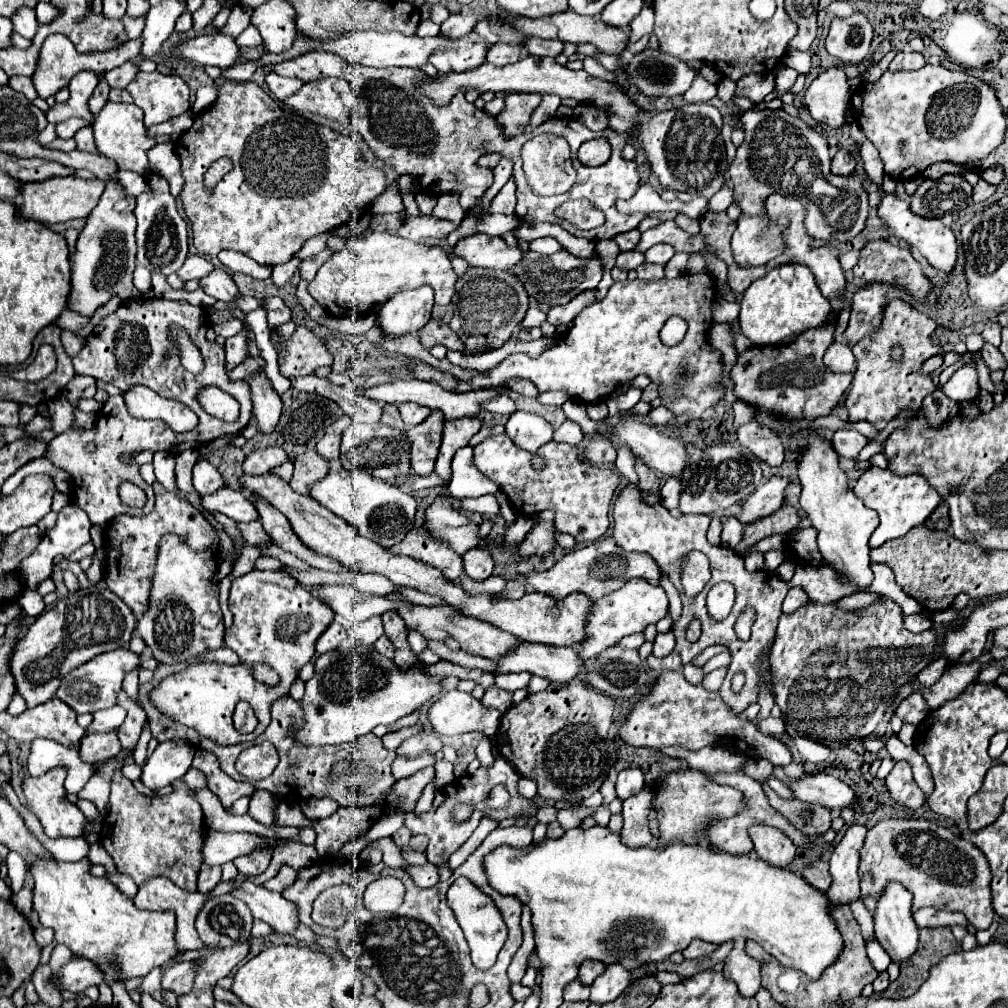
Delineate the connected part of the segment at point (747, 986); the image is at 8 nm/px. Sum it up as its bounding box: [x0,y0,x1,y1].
[724,948,760,996]

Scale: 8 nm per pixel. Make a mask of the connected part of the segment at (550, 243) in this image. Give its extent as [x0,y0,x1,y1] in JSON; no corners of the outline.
[530,238,562,256]

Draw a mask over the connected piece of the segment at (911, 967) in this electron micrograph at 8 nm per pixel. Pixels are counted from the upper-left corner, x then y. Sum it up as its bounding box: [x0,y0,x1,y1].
[880,926,960,998]

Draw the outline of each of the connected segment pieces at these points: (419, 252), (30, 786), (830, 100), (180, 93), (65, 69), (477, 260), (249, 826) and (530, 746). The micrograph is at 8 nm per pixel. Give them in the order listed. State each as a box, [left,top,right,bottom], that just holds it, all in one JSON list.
[[308,232,458,312],[22,768,86,838],[804,68,850,128],[126,71,190,128],[32,34,140,98],[454,234,524,270],[194,788,301,839],[496,680,616,802]]

